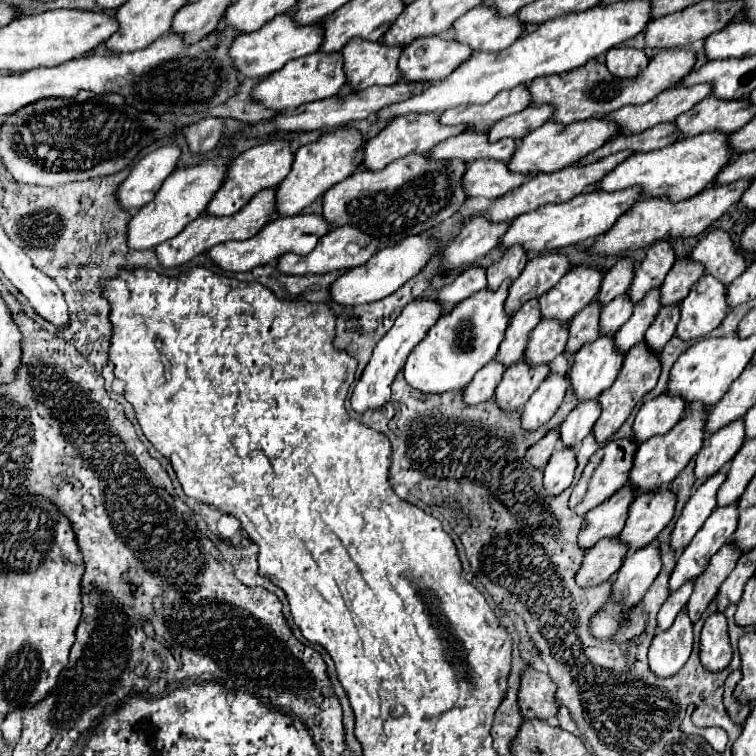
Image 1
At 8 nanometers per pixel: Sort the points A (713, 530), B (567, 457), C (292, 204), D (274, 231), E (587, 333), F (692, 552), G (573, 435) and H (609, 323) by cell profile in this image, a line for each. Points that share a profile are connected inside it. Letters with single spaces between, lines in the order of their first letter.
A F
B
C
D
E
G
H

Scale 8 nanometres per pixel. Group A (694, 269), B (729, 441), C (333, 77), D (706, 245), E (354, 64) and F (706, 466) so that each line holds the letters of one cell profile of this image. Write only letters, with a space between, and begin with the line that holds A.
A
B F
C
D
E

